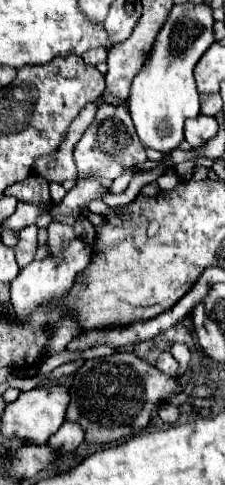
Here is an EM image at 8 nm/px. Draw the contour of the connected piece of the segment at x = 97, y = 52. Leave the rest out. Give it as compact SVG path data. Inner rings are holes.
M98 47L98 49L90 49L90 51L86 51L86 55L82 55L84 57L84 61L88 63L88 65L98 65L100 61L106 61L106 49L104 47Z

